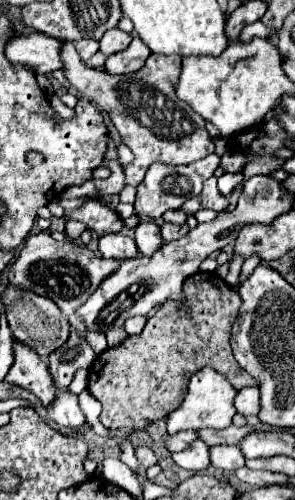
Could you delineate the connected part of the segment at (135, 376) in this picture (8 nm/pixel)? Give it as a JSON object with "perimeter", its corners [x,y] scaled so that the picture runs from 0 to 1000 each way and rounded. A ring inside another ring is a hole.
{"perimeter":[[[668,544],[620,568],[620,608],[559,600],[546,620],[512,632],[471,672],[424,676],[397,696],[363,696],[302,736],[295,780],[349,808],[336,832],[369,860],[485,860],[519,844],[566,840],[586,816],[627,796],[641,760],[695,732],[749,744],[803,780],[864,772],[871,760],[803,728],[783,704],[783,656],[817,616],[817,592],[763,560],[708,544]]]}

